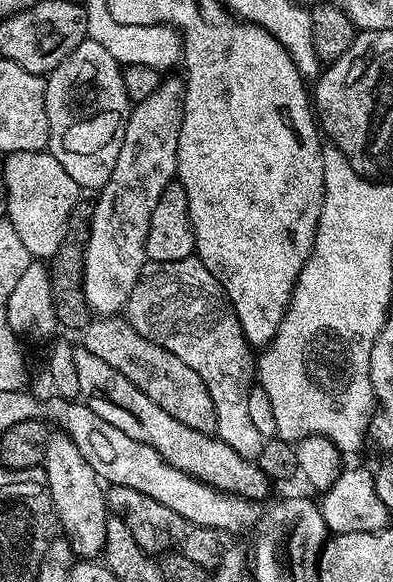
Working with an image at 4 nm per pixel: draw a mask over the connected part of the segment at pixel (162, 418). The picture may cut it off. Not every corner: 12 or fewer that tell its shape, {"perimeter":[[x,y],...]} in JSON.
{"perimeter":[[73,348],[80,398],[107,425],[217,491],[261,501],[271,480],[175,421],[119,369]]}

